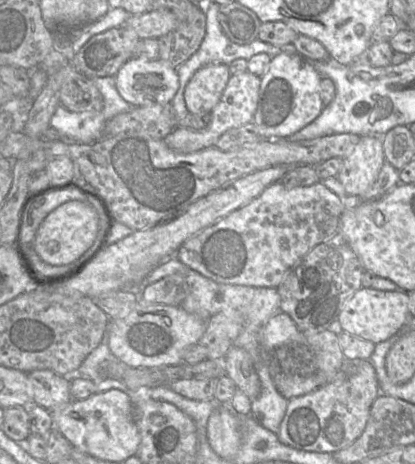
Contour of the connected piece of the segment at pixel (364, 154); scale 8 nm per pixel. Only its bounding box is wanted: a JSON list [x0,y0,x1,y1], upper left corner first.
[337,136,385,196]

